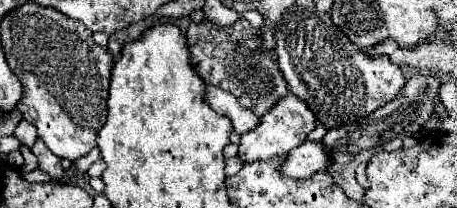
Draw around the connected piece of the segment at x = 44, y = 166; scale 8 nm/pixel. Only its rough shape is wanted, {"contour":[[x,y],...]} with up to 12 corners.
{"contour":[[42,139],[30,149],[38,157],[38,169],[62,177],[60,159],[50,155],[50,149]]}

